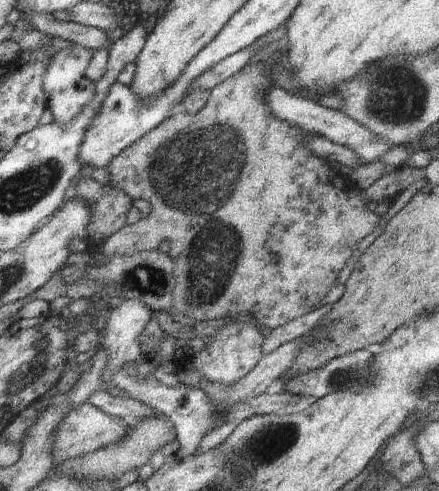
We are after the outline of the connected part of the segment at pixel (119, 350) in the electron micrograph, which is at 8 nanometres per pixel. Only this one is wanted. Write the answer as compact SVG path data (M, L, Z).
M127 299L127 300L123 300L123 301L117 301L116 304L111 308L111 311L110 311L109 314L108 314L108 321L107 321L108 326L107 326L106 330L104 330L104 347L106 347L106 349L107 349L107 351L108 351L108 354L110 355L110 359L109 359L109 363L108 363L108 364L109 364L109 369L108 369L105 373L103 373L102 378L103 378L103 381L105 382L105 385L106 385L107 387L112 387L112 388L114 388L114 390L120 390L120 392L123 392L122 398L130 399L130 398L132 398L132 396L130 395L130 393L121 390L120 388L118 388L118 387L114 384L114 380L112 380L112 374L115 373L115 372L118 372L119 370L124 370L124 369L126 369L127 366L128 366L127 364L130 364L130 362L137 363L137 364L139 364L140 362L144 362L144 358L143 358L143 348L141 347L141 336L143 335L143 332L146 330L146 327L150 324L150 320L152 320L152 311L153 311L153 310L152 310L147 304L144 304L143 302L140 302L140 301L137 301L137 300L134 300L134 299Z

